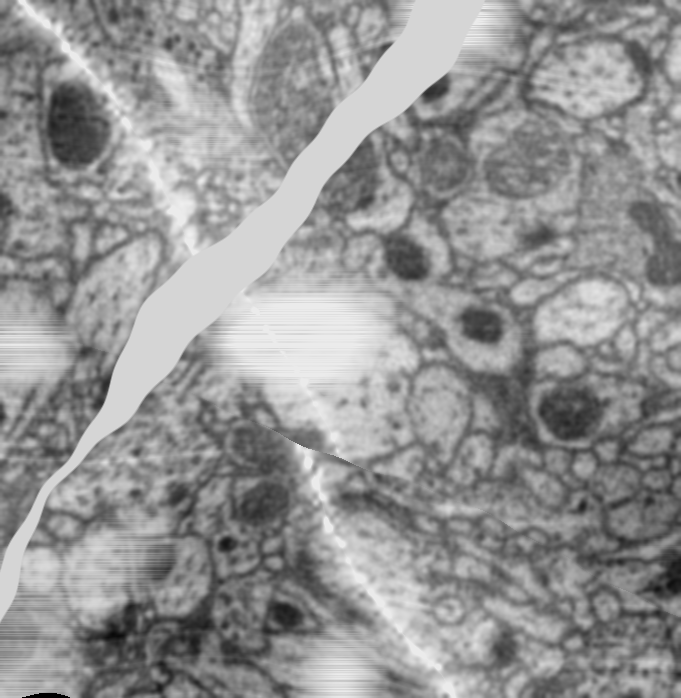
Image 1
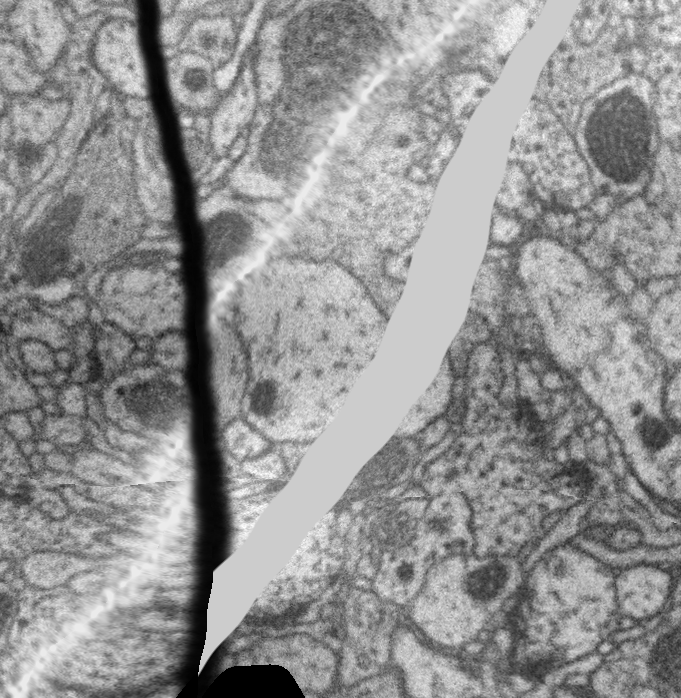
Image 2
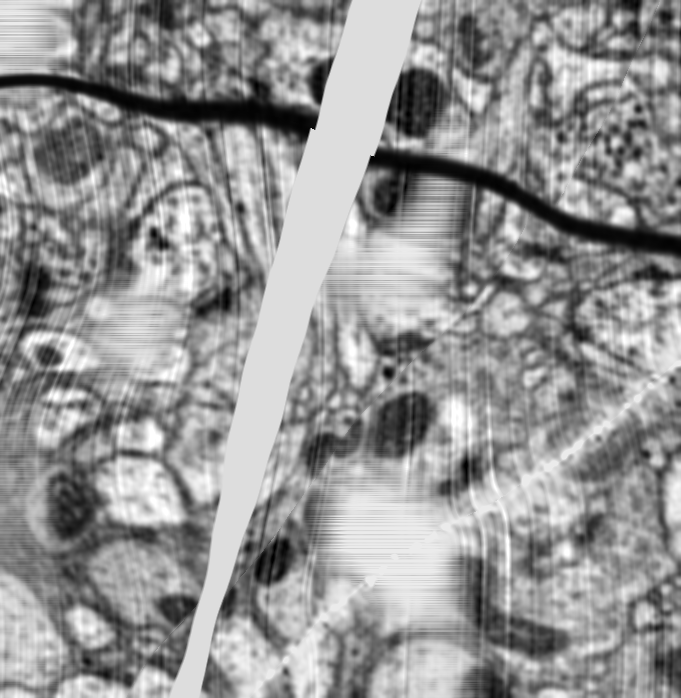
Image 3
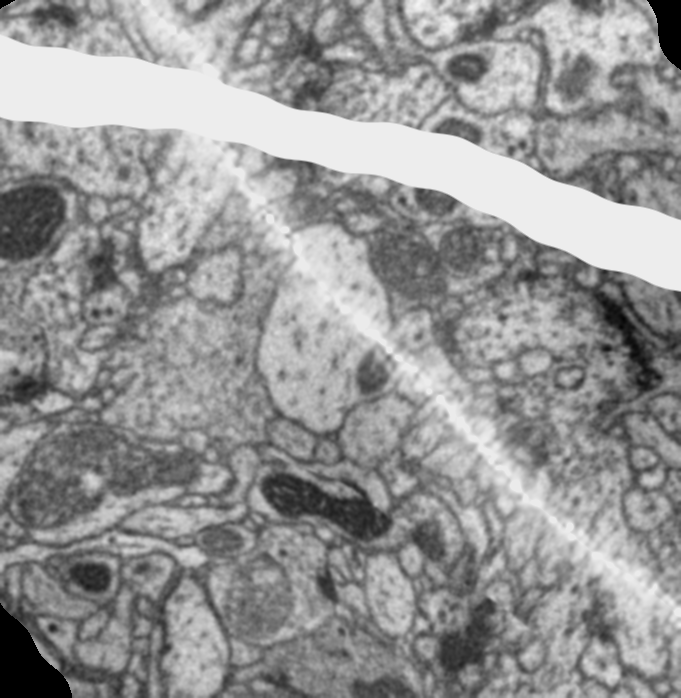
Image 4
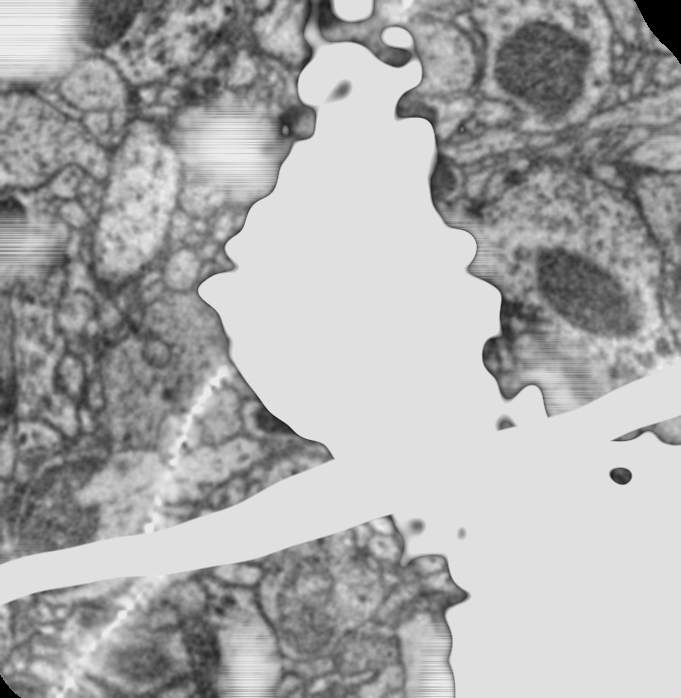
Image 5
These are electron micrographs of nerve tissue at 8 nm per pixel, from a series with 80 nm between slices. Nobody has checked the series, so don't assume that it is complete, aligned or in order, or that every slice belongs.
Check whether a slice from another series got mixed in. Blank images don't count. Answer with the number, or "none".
3

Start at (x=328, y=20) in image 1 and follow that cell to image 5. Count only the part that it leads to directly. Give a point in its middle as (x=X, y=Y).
(x=202, y=469)

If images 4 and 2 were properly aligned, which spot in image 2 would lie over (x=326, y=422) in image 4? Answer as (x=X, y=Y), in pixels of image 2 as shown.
(x=254, y=311)

